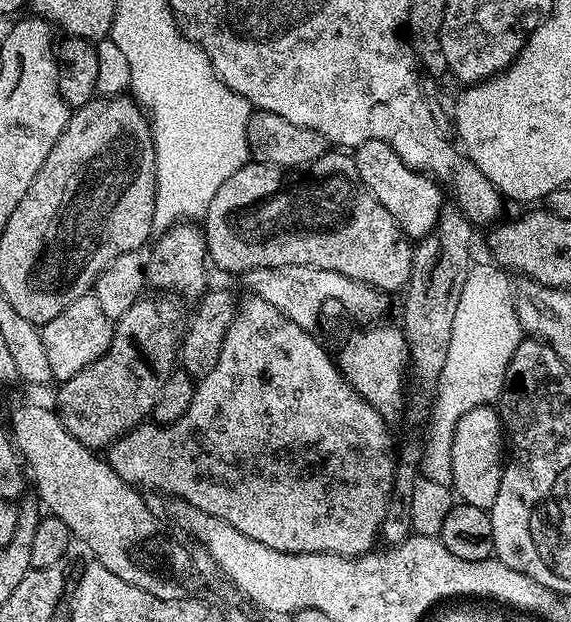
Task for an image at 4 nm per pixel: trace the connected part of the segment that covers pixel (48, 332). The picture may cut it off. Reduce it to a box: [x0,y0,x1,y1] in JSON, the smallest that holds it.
[40,292,114,383]

